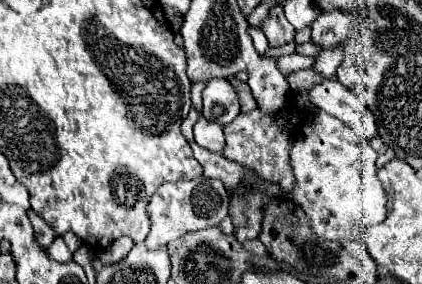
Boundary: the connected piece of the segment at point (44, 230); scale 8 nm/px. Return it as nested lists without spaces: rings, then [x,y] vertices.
[[[29,211],[27,215],[29,215],[29,219],[31,219],[31,225],[33,225],[35,233],[37,233],[39,243],[41,243],[41,245],[51,245],[51,243],[55,241],[55,237],[57,237],[57,233],[53,231],[53,227],[47,225],[47,223],[45,223],[39,215],[35,215],[33,211]]]

